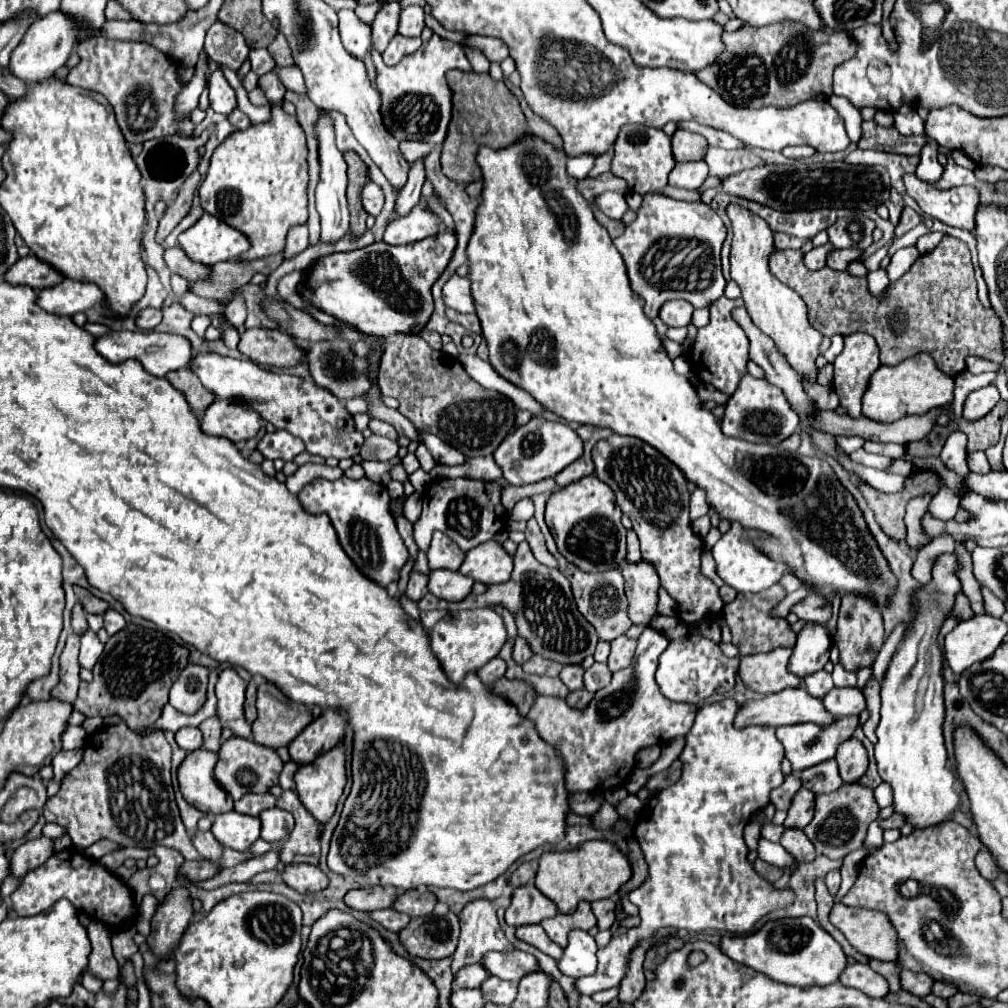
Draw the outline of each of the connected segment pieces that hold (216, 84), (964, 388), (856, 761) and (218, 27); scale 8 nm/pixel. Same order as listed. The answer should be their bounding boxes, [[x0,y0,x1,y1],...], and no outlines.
[[209,69,237,115],[951,371,997,417],[835,737,867,783],[205,21,249,71]]

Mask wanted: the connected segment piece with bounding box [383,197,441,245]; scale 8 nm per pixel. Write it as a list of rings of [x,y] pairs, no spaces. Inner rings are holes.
[[[423,197],[407,217],[395,219],[383,235],[383,241],[389,245],[407,245],[427,237],[435,237],[441,231],[441,219],[435,215],[427,199]]]

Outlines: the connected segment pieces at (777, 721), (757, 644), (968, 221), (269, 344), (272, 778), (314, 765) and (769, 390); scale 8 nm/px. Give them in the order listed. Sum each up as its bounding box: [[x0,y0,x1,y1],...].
[[735,687,835,729],[723,585,795,657],[903,175,979,231],[237,329,303,367],[215,737,283,799],[295,745,347,823],[723,373,799,445]]

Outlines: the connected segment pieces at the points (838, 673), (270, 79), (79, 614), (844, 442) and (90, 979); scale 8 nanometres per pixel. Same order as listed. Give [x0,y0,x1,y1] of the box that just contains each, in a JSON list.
[[833,663,857,687],[259,73,285,101],[71,603,89,635],[837,437,863,453],[81,969,103,993]]

